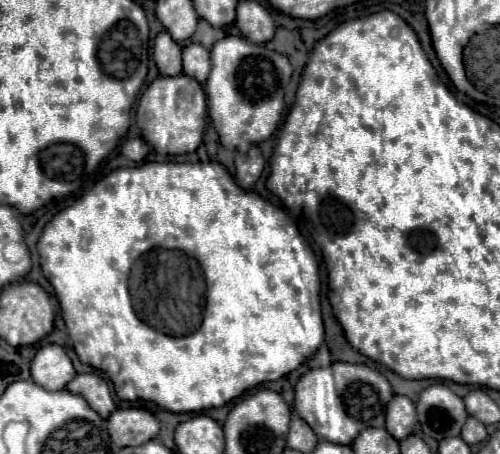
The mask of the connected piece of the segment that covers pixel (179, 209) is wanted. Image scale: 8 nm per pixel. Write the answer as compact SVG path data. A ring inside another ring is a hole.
M209 161L209 179L205 179L205 171L201 171L201 163L143 163L141 167L116 169L97 181L93 189L89 189L71 207L57 213L45 225L43 235L37 243L37 249L41 255L43 275L49 279L49 283L55 289L55 295L59 299L63 319L65 319L75 353L79 355L81 363L103 371L113 381L115 393L123 401L137 401L137 399L153 401L161 409L173 411L173 413L193 413L193 411L203 411L203 409L211 409L211 407L223 407L225 403L239 397L247 389L253 389L253 387L267 383L267 381L277 381L277 379L285 377L287 373L295 371L307 357L311 357L319 349L319 345L325 339L321 305L319 305L318 264L311 247L307 245L300 231L297 231L297 225L291 221L291 217L283 209L271 205L255 191L253 193L243 191L233 181L233 177L227 173L227 169L217 161ZM151 247L159 247L159 281L161 281L161 285L165 285L165 301L159 301L159 323L155 323L157 331L151 329L138 318L133 309L128 289L131 265L141 257L141 253L149 251ZM191 295L197 295L197 299L201 299L202 324L201 319L189 319ZM159 331L169 331L169 335L173 335L173 331L177 331L177 335L185 336L169 337Z

